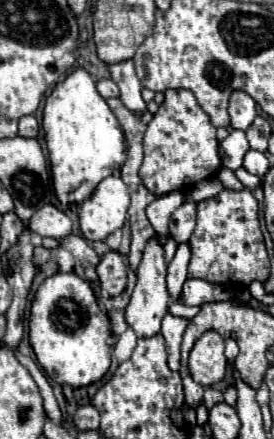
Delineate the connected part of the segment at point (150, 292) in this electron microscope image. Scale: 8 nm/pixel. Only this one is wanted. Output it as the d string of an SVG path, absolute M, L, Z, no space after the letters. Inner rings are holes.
M151 239L143 251L143 259L137 267L137 285L133 289L131 301L125 309L125 321L135 331L135 335L141 337L153 337L161 329L161 321L167 315L167 307L171 303L171 295L167 295L167 263L163 259L163 247L157 239Z

